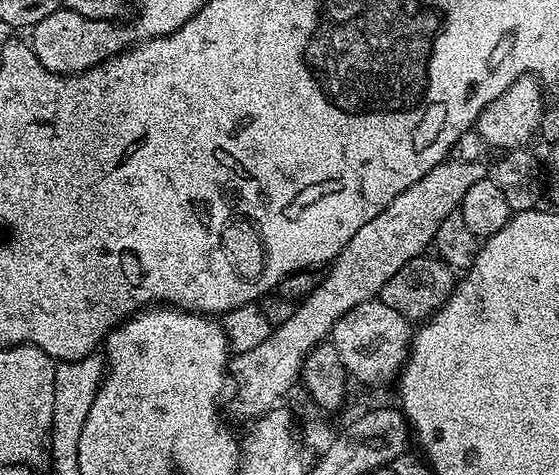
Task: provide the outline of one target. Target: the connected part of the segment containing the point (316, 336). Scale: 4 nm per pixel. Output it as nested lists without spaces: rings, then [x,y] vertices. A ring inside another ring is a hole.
[[[452,159],[442,161],[440,165],[427,171],[427,175],[423,175],[423,179],[419,179],[419,183],[407,187],[407,191],[400,193],[383,212],[375,215],[375,219],[371,219],[371,223],[359,227],[359,231],[355,231],[355,235],[351,235],[351,243],[347,243],[347,247],[343,247],[341,254],[328,266],[329,274],[325,273],[320,284],[315,286],[294,308],[291,319],[287,319],[287,323],[276,326],[270,332],[269,337],[263,339],[263,343],[259,343],[259,347],[255,347],[255,351],[243,351],[230,360],[228,372],[231,374],[232,384],[233,381],[237,384],[237,413],[239,416],[249,417],[248,419],[263,417],[268,410],[280,402],[277,401],[280,397],[288,395],[289,388],[295,383],[298,384],[301,368],[307,355],[316,345],[322,344],[332,334],[339,318],[347,311],[351,311],[351,307],[359,307],[359,303],[374,300],[380,294],[383,283],[387,283],[387,279],[391,279],[391,275],[395,275],[395,271],[399,271],[399,267],[403,267],[403,263],[422,256],[428,250],[425,248],[433,245],[439,223],[443,223],[443,219],[447,219],[447,215],[458,212],[463,195],[467,195],[467,187],[479,183],[479,179],[483,179],[487,175],[487,169],[484,169],[483,166],[481,161],[455,161]]]

